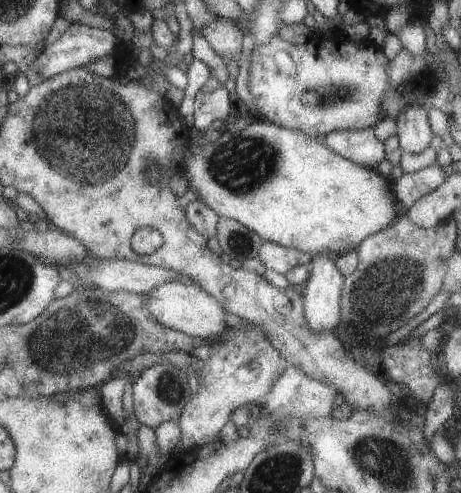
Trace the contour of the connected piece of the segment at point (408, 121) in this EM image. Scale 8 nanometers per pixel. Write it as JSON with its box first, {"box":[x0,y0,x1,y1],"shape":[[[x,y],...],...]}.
{"box":[397,105,434,153],"shape":[[[408,105],[400,111],[397,136],[400,140],[400,150],[404,153],[420,153],[430,146],[434,133],[428,119],[428,111],[418,105]]]}

